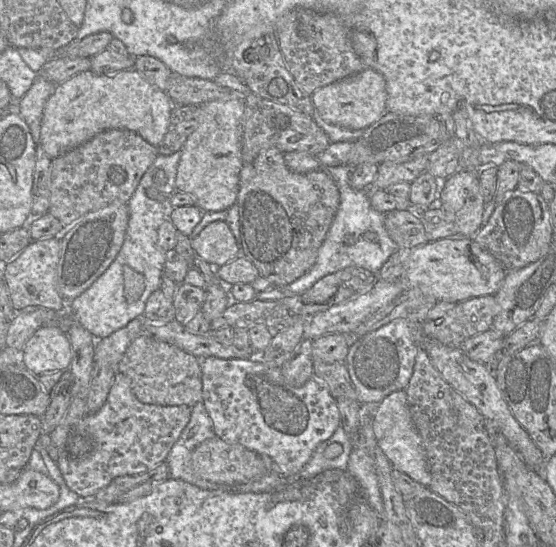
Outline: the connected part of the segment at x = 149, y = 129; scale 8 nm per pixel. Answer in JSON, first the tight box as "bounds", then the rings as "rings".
{"bounds":[40,68,172,159],"rings":[[[133,68],[110,75],[97,75],[90,70],[83,71],[55,86],[43,109],[40,144],[45,154],[55,159],[103,131],[125,129],[140,135],[152,146],[158,147],[168,131],[172,106],[172,101],[165,91],[153,86]]]}

